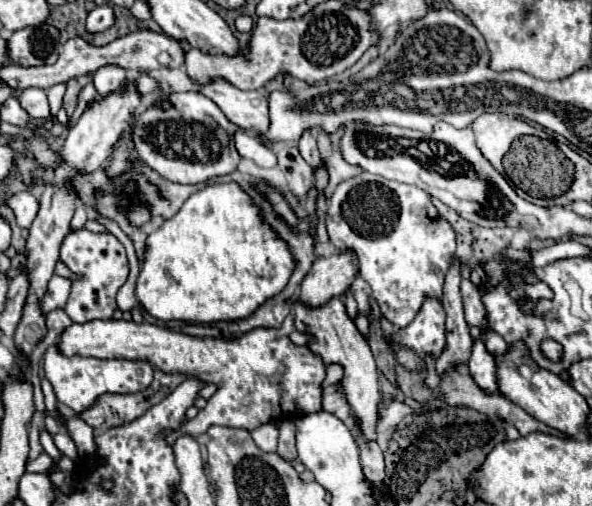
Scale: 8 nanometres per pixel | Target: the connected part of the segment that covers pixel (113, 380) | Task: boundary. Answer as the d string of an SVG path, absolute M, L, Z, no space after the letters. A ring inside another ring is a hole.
M52 345L44 355L44 373L52 383L54 393L60 403L68 405L76 413L88 409L94 399L102 393L138 393L152 383L154 367L148 361L130 361L130 359L96 359L96 357L64 357Z

